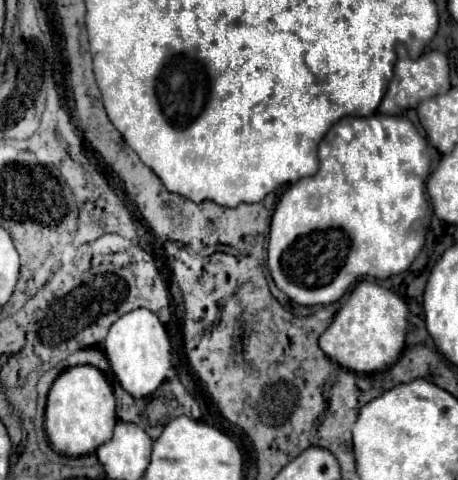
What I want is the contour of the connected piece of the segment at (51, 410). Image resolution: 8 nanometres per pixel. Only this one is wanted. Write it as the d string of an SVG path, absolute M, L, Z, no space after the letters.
M74 366L64 370L52 384L48 392L48 404L46 404L46 436L50 440L50 446L58 454L66 456L86 456L92 454L100 444L106 444L112 438L112 428L116 426L116 400L112 394L112 386L106 380L106 376L94 368L94 366Z

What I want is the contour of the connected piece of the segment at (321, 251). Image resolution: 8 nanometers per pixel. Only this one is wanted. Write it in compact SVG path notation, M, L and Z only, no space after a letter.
M346 116L338 120L322 138L318 146L318 158L320 158L320 170L314 176L302 178L296 184L292 184L282 198L276 204L276 210L272 214L272 226L270 226L270 236L268 236L268 270L276 286L296 304L302 306L316 306L316 304L332 304L344 296L348 288L352 288L356 282L364 280L366 274L370 278L390 278L396 274L402 274L410 268L410 264L416 260L420 254L428 228L430 228L430 214L428 214L428 202L424 198L424 186L426 178L430 174L430 156L426 148L426 140L416 132L412 122L404 116L366 116L366 118L356 118L356 116Z

